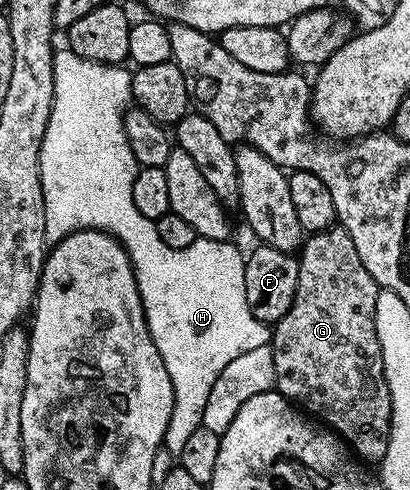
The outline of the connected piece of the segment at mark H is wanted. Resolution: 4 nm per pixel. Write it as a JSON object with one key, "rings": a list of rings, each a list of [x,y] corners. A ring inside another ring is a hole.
{"rings":[[[61,49],[61,53],[59,50],[52,58],[54,101],[40,148],[40,182],[46,203],[44,234],[49,243],[55,243],[83,229],[100,229],[119,241],[128,252],[148,333],[154,339],[154,347],[158,347],[158,355],[162,355],[174,391],[174,407],[168,429],[164,432],[163,446],[179,455],[195,429],[202,426],[215,434],[224,434],[238,408],[254,395],[273,388],[275,377],[273,351],[269,345],[270,329],[254,319],[254,311],[250,311],[250,303],[246,303],[246,257],[232,246],[231,240],[211,241],[197,237],[190,247],[166,247],[166,243],[158,239],[156,222],[146,219],[146,215],[141,215],[138,207],[134,207],[132,188],[138,166],[124,130],[124,114],[132,101],[132,73],[124,65],[94,63],[82,59],[73,49]]]}

